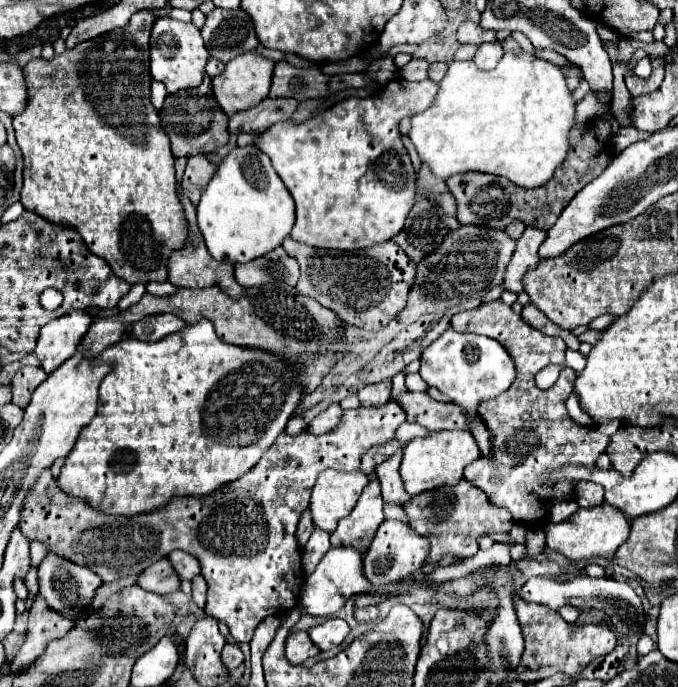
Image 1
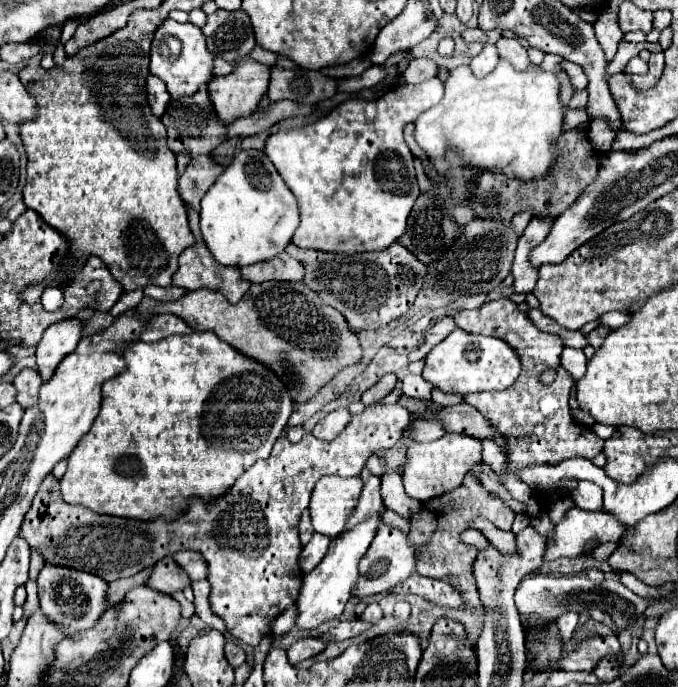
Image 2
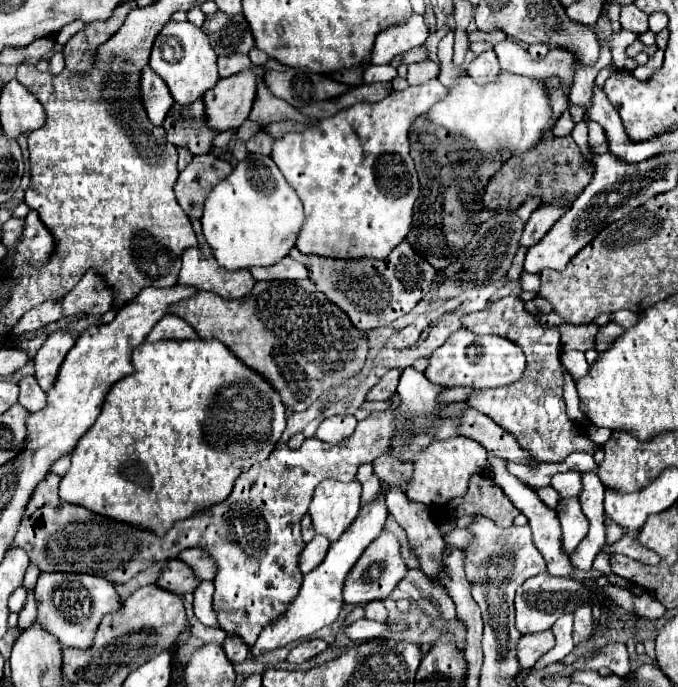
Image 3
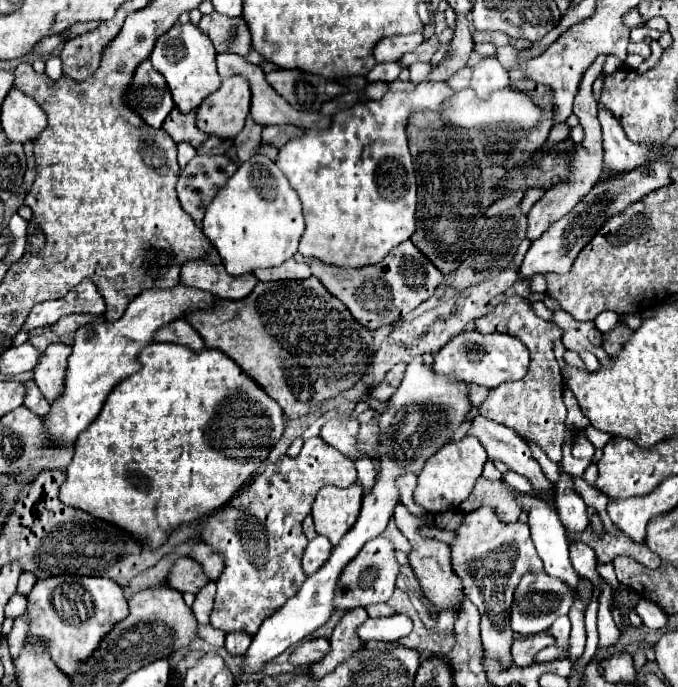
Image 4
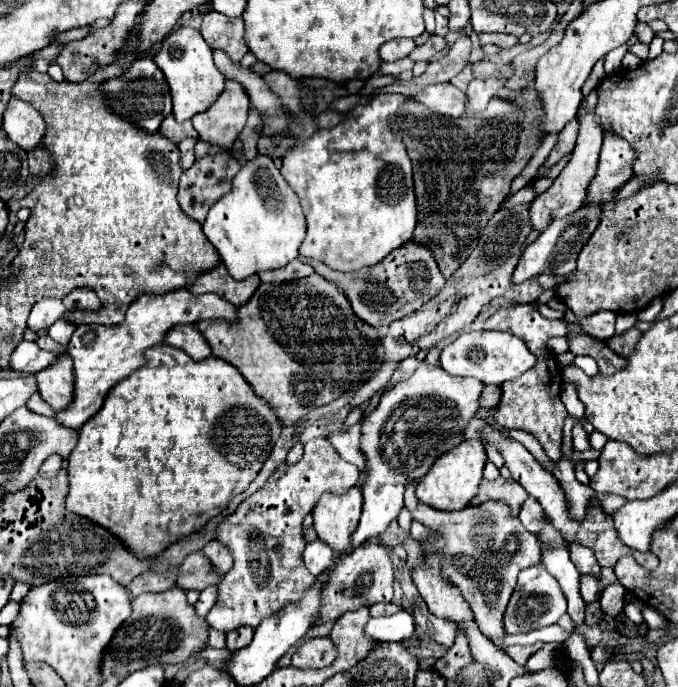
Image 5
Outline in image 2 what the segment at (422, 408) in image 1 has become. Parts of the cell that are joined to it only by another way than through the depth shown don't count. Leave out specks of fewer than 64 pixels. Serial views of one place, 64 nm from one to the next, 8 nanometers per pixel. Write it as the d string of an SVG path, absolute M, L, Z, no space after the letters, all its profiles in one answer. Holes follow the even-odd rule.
M468 404L440 408L434 414L434 418L442 420L448 432L458 432L464 436L472 436L476 440L494 440L500 444L502 452L510 452L510 448L506 446L506 438L490 424L488 418L484 418L476 408Z

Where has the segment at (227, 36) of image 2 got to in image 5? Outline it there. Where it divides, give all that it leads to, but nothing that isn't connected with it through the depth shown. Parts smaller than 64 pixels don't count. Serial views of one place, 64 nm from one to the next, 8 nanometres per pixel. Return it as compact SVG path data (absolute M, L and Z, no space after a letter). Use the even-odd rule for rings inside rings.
M208 12L202 20L202 36L214 50L224 50L232 62L240 62L248 52L244 42L244 22L242 18L230 18L220 12Z

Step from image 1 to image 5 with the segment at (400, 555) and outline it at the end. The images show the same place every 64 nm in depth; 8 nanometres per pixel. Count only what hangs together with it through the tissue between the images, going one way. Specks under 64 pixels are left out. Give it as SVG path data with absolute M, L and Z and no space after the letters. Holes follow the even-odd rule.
M364 542L354 552L342 556L336 560L332 570L326 576L324 588L322 588L322 600L320 600L320 612L316 626L338 620L344 612L358 610L362 606L372 606L378 602L390 602L392 600L392 582L394 582L394 568L392 560L384 546L378 542Z

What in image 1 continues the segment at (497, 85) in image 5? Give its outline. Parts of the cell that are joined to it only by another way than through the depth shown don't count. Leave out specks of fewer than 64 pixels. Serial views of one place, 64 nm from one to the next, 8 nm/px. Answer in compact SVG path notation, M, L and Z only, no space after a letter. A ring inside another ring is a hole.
M494 42L494 44L480 44L478 46L478 52L474 56L474 64L480 68L480 70L492 70L500 58L502 58L502 50L500 50L500 44Z

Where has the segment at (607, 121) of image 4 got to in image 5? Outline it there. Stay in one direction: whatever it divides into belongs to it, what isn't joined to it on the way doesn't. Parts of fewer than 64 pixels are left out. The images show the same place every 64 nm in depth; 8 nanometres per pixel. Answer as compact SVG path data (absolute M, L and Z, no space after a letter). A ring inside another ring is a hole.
M606 134L598 160L598 170L586 188L584 204L602 204L614 198L614 194L632 176L634 156L636 154L626 140L620 140L620 136Z

